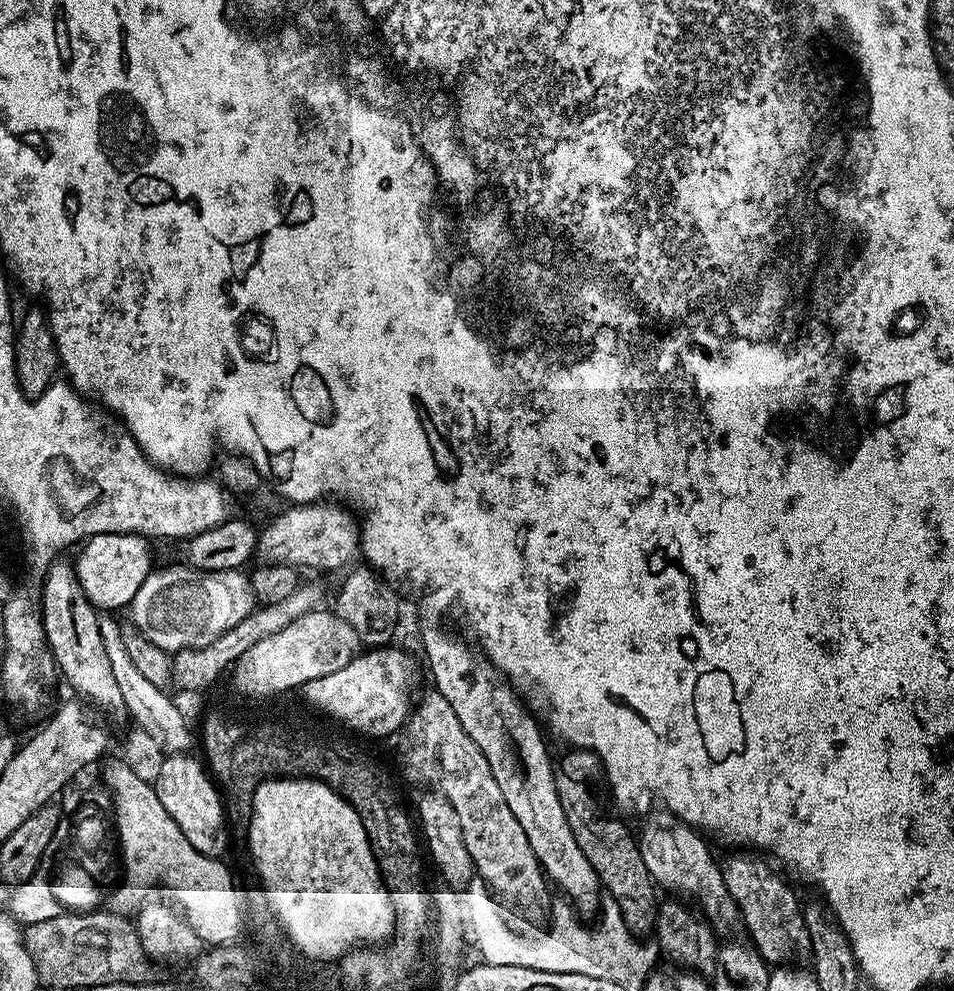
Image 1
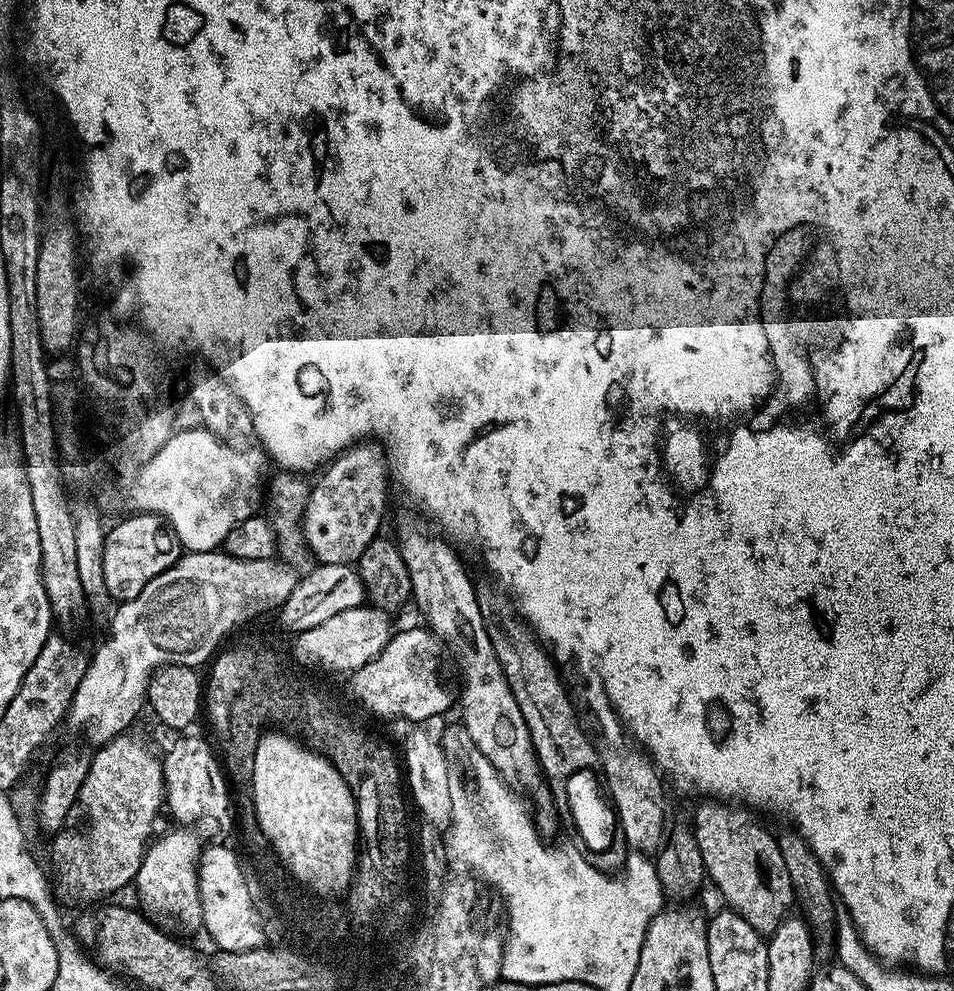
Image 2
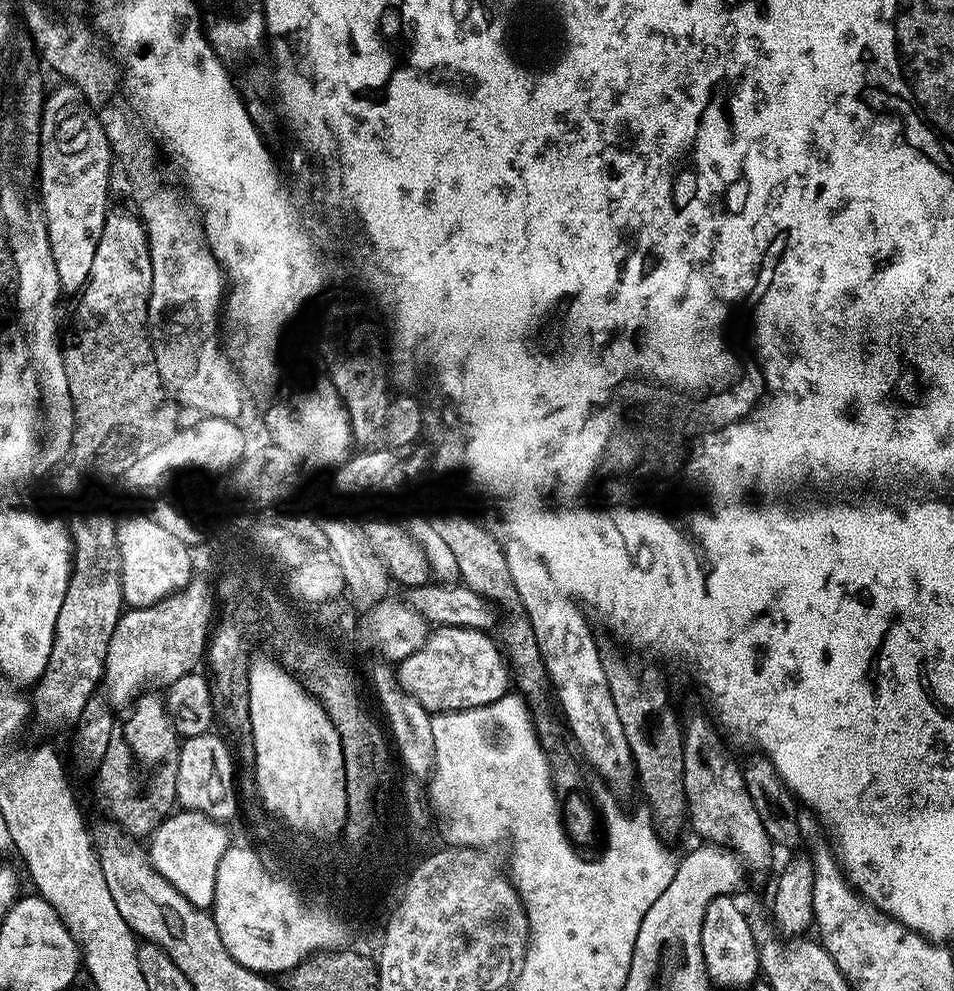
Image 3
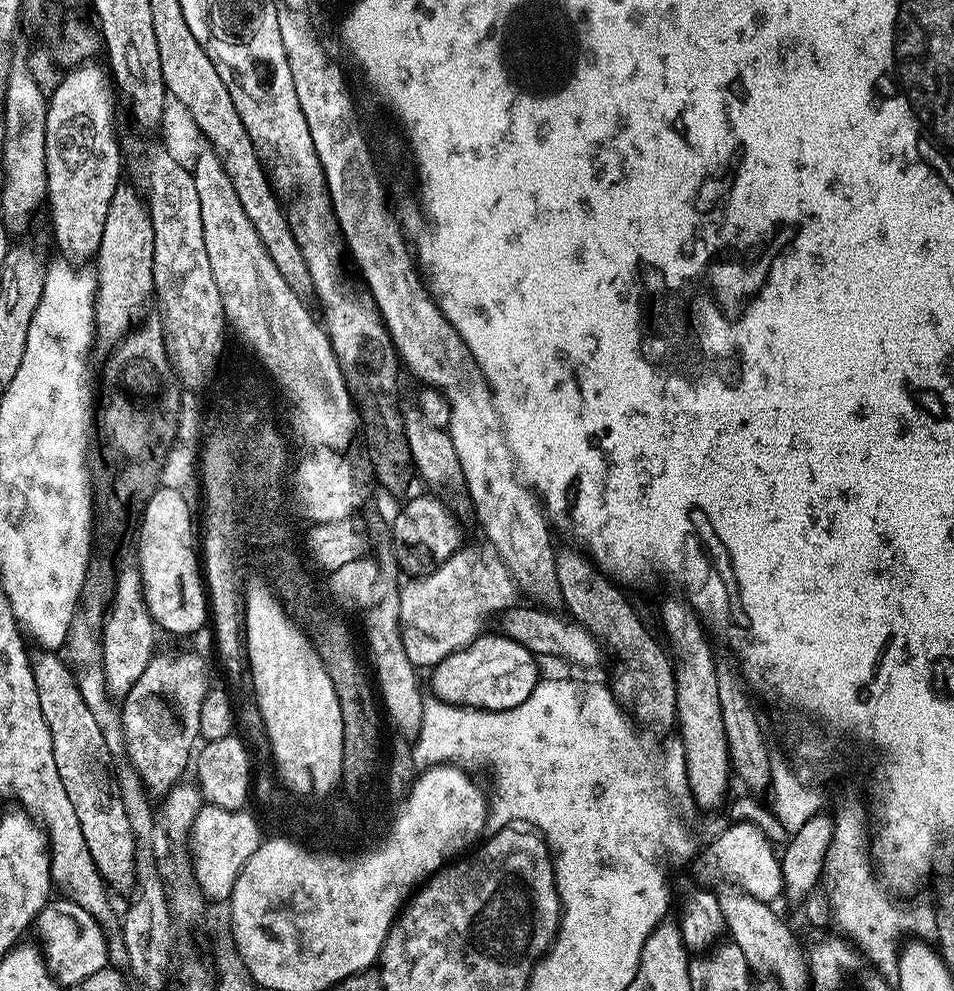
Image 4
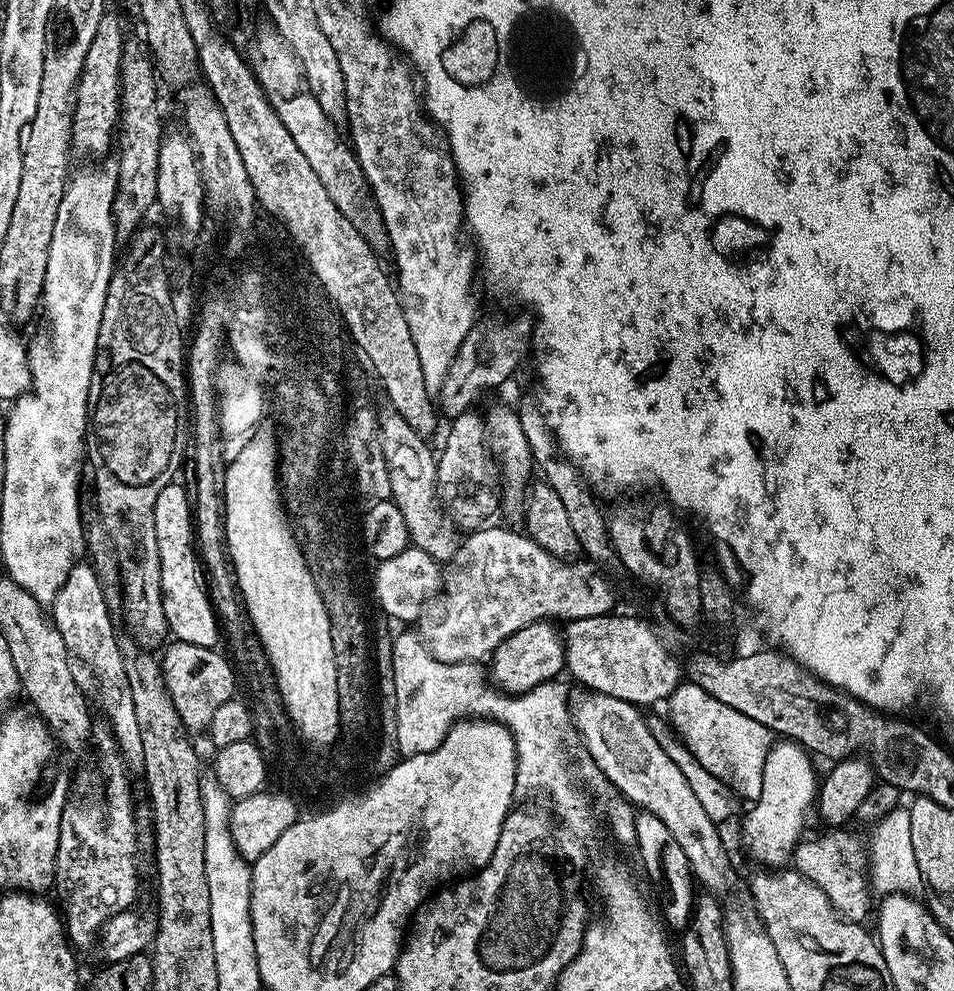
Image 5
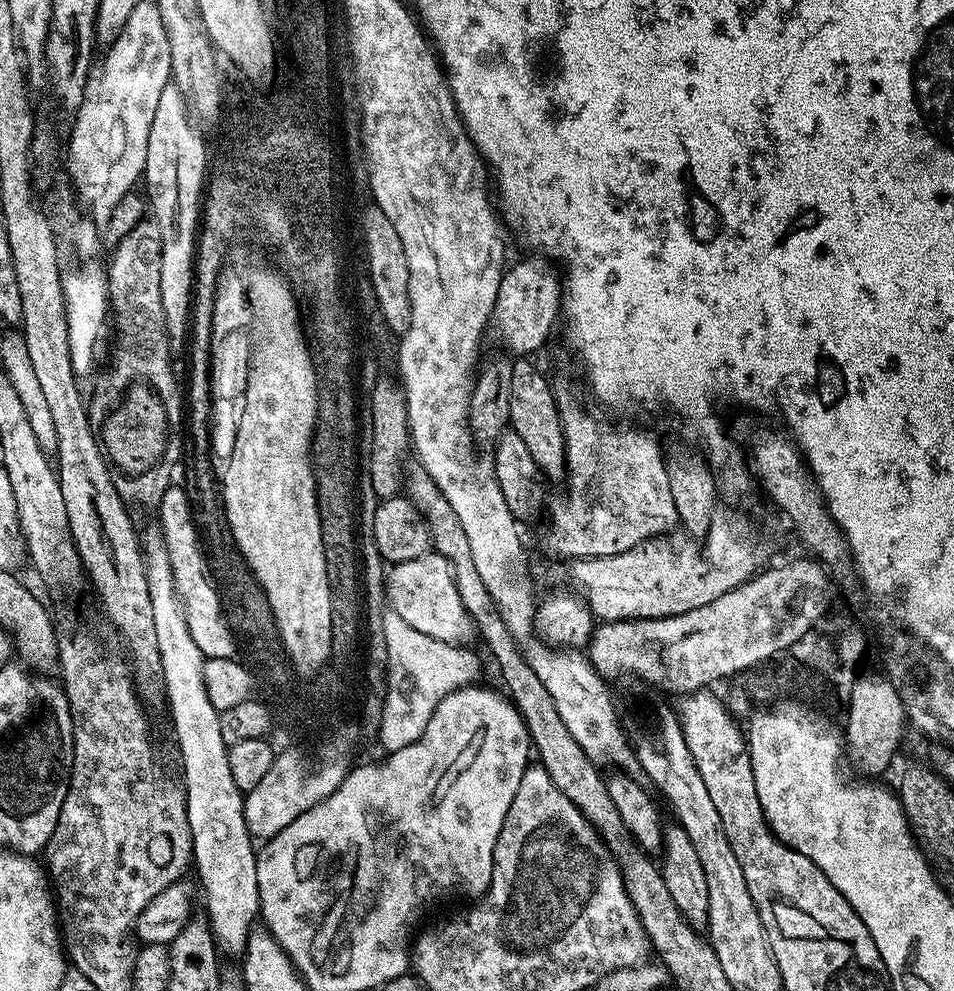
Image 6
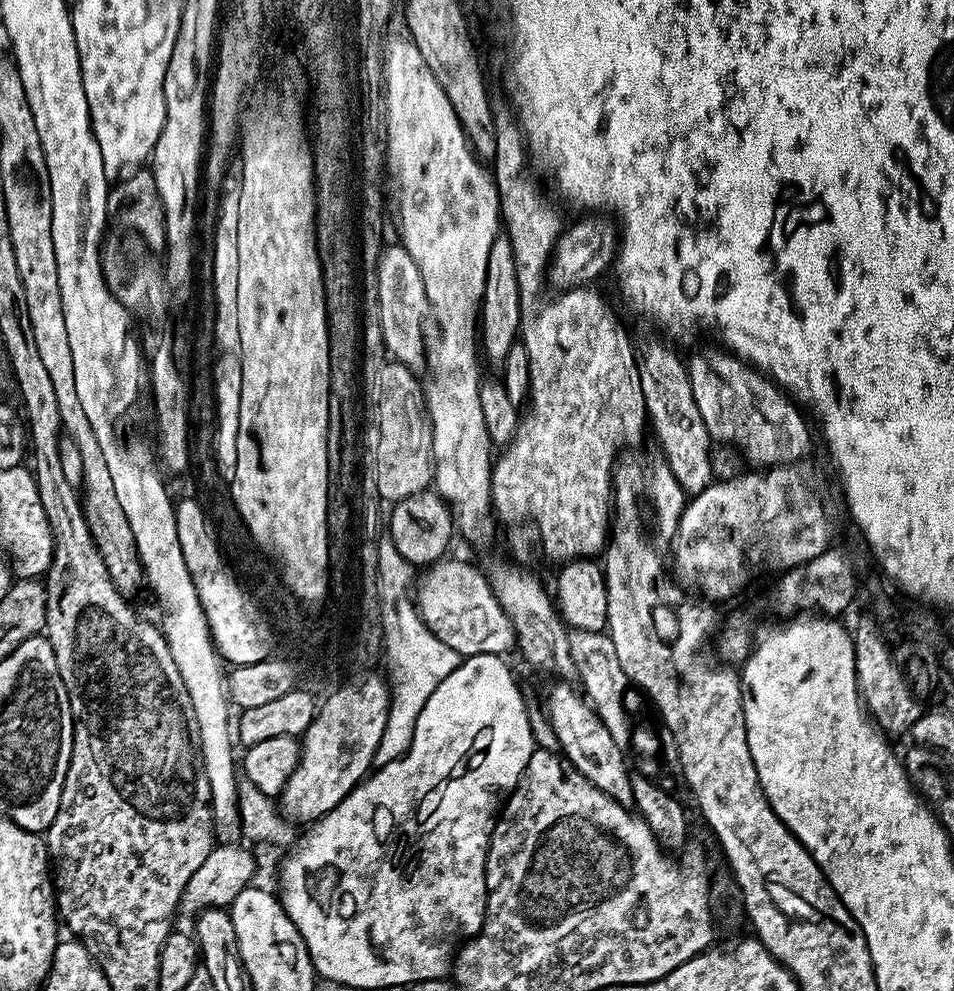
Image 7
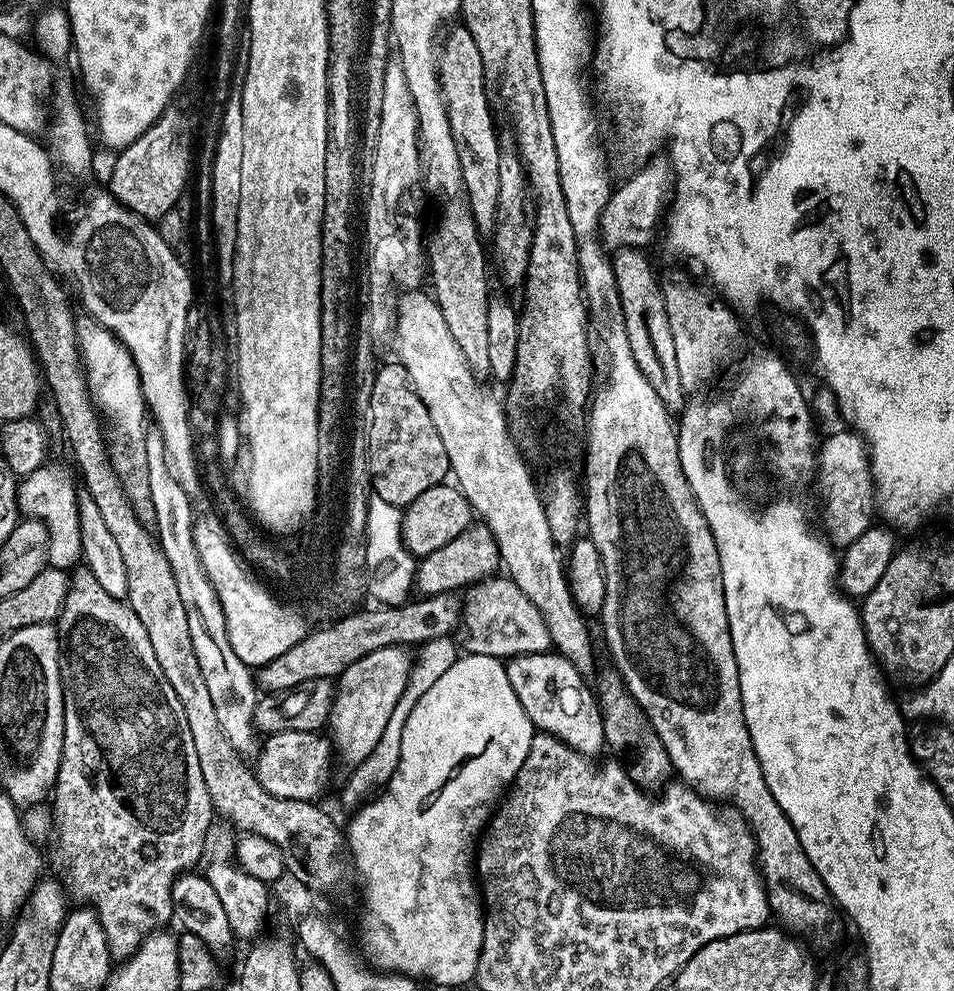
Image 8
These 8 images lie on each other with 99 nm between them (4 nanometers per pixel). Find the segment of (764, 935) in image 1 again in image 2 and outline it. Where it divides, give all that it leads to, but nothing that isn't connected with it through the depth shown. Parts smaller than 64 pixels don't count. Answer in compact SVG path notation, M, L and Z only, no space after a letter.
M700 802L696 808L694 831L707 879L716 883L717 890L724 895L724 904L744 918L754 930L761 934L771 934L793 911L796 892L792 889L790 873L786 870L776 836L768 833L751 815L755 816L747 807L732 802Z

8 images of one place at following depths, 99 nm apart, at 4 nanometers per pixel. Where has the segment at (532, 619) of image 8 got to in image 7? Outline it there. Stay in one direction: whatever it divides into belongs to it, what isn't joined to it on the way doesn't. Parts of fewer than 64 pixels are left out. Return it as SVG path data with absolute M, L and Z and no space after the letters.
M448 559L433 563L421 580L419 577L414 603L420 609L424 624L462 658L478 654L508 654L511 648L513 651L516 631L492 593L487 575L464 560Z

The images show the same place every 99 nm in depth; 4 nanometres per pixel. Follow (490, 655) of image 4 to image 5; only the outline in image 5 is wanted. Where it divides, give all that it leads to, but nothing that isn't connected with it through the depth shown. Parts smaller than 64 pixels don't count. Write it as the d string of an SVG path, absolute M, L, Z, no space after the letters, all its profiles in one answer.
M539 620L506 638L492 651L490 679L497 688L509 693L528 692L534 686L555 680L565 671L564 637L561 629L548 620Z

